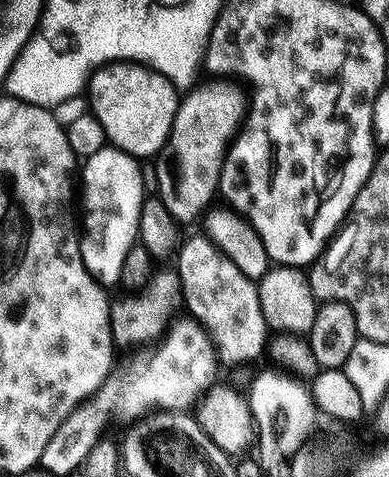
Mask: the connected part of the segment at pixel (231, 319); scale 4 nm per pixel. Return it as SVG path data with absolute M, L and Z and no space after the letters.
M204 234L187 238L176 252L175 270L181 282L184 306L209 333L220 362L245 363L262 357L267 346L267 328L263 309L259 309L257 283L248 279Z

